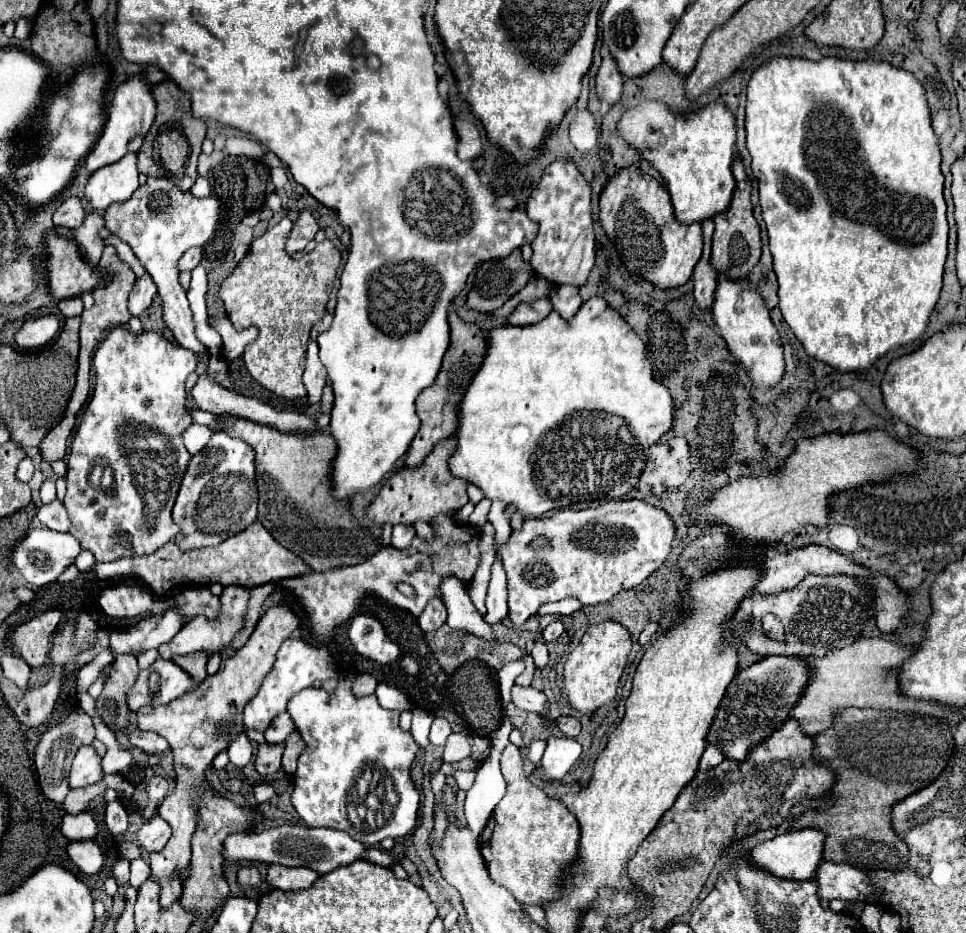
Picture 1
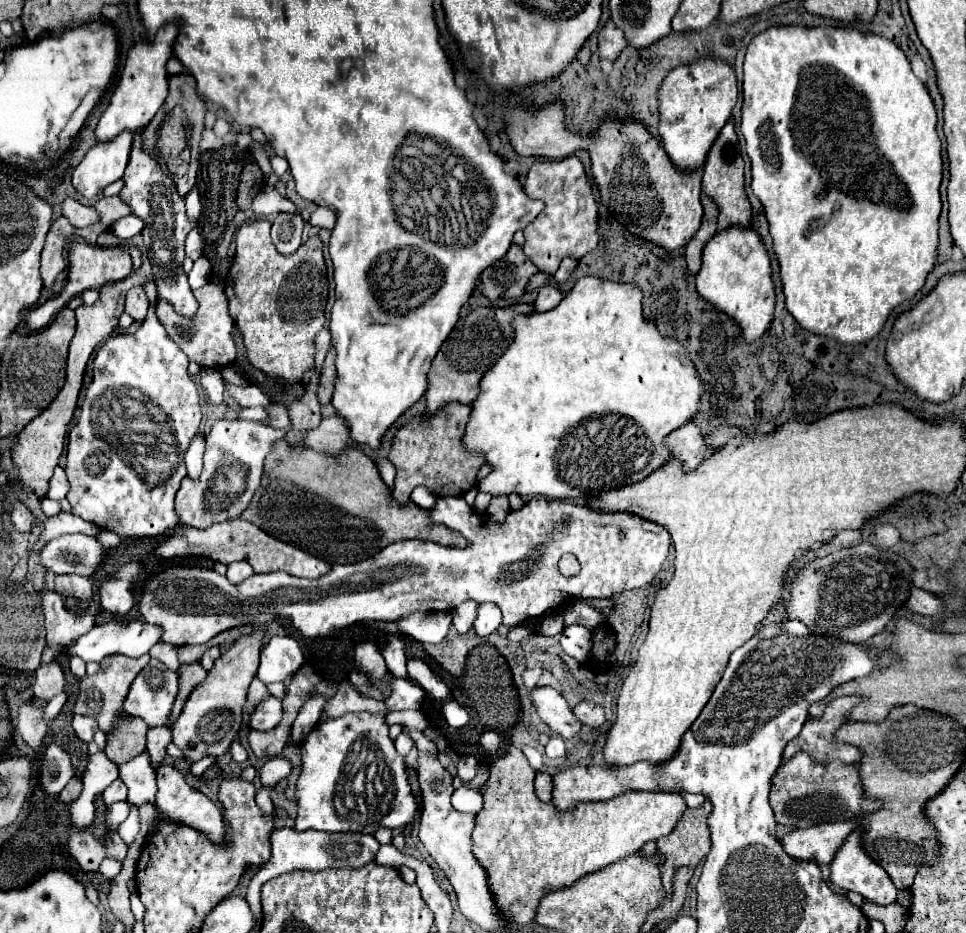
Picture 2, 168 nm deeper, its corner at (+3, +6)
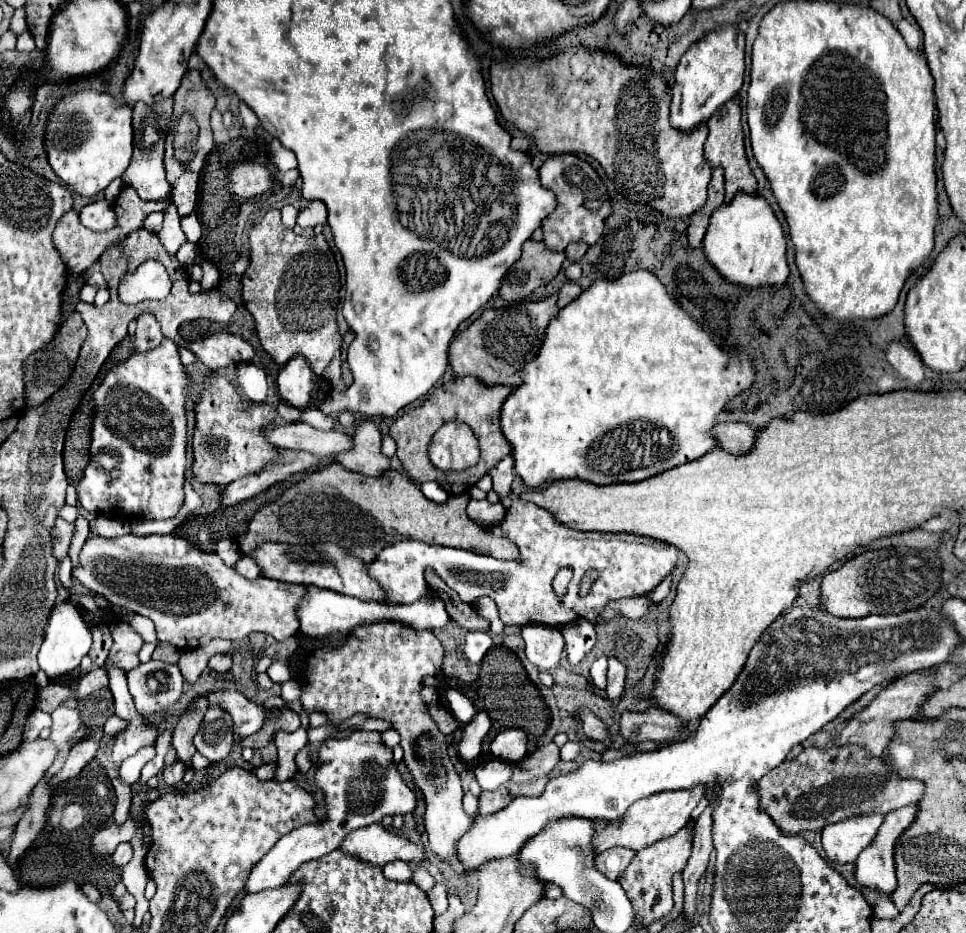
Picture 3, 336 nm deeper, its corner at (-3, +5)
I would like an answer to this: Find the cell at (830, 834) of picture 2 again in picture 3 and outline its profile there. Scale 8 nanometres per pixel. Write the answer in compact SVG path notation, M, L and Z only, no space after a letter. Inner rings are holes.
M859 815L827 825L821 831L821 843L827 857L835 863L855 863L857 855L871 843L883 815Z

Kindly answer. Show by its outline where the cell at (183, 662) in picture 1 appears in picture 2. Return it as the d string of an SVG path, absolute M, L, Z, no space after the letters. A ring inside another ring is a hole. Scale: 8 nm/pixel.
M195 662L195 664L183 664L179 668L179 672L181 672L181 676L179 676L179 696L177 696L175 704L173 704L173 710L171 710L171 716L167 720L167 726L171 726L179 718L179 714L181 714L181 710L183 710L189 694L193 692L193 688L207 678L207 672L203 670L203 666L199 662Z

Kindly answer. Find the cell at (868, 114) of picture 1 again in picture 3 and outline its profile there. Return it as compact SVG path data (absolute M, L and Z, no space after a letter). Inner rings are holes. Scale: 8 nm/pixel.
M781 1L777 3L759 25L757 39L753 43L751 85L747 91L747 115L751 129L753 155L771 183L771 191L783 211L789 235L795 247L795 263L803 279L803 287L811 303L831 321L855 321L877 319L887 315L907 281L931 255L935 247L935 227L939 223L939 195L935 173L935 95L933 77L923 53L913 53L905 45L901 33L873 9L859 5L839 5L827 1Z

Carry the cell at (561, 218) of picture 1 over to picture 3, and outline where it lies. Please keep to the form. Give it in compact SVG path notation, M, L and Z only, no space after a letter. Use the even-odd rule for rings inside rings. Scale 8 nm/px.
M555 155L541 165L539 177L543 187L553 191L557 197L557 209L541 223L545 247L555 253L561 253L569 243L577 241L595 245L597 239L603 235L605 219L611 215L607 187L595 173L595 169L577 155Z

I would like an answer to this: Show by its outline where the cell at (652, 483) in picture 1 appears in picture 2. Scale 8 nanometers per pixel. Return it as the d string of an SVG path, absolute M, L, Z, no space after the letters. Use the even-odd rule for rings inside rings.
M693 422L671 432L671 436L667 436L667 444L673 452L673 458L683 460L687 470L695 470L711 452L711 446L701 434L701 428Z

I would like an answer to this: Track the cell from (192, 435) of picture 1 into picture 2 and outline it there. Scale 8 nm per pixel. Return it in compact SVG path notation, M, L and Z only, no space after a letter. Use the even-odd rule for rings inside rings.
M195 436L183 458L185 466L187 466L187 478L197 478L201 474L203 452L205 452L205 440L201 436Z

